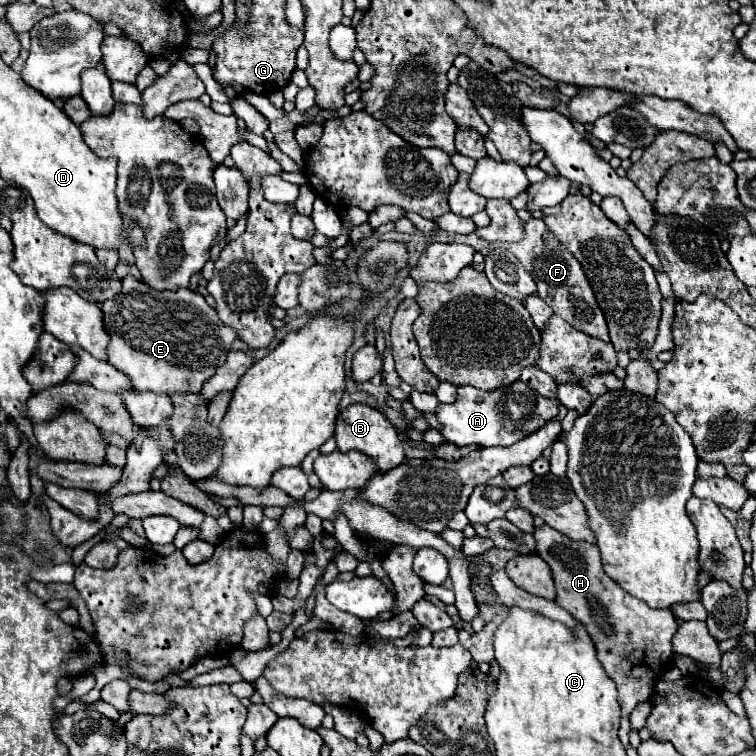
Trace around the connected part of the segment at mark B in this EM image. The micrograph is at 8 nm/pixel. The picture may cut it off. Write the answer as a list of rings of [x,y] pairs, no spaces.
[[[352,405],[352,407],[346,407],[338,419],[336,419],[336,443],[338,447],[348,447],[348,449],[356,449],[364,455],[368,455],[374,465],[378,467],[378,471],[386,473],[394,467],[398,467],[406,455],[404,455],[404,445],[396,433],[396,429],[392,427],[392,423],[376,409],[368,407],[368,405]]]

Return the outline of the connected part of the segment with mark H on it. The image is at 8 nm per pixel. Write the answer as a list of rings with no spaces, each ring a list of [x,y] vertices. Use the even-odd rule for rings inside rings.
[[[544,525],[534,531],[536,553],[550,565],[554,583],[556,583],[556,603],[564,607],[570,615],[582,621],[596,645],[598,659],[604,665],[606,673],[618,685],[618,703],[622,717],[630,717],[636,705],[650,701],[654,683],[672,661],[672,637],[678,631],[678,621],[670,609],[650,609],[646,603],[618,587],[610,579],[600,563],[600,551],[596,545],[586,541],[572,541],[560,531]],[[580,559],[580,561],[574,561]],[[598,603],[608,613],[608,623],[612,633],[604,633],[594,619],[594,605]],[[676,627],[676,629],[674,629]]]

